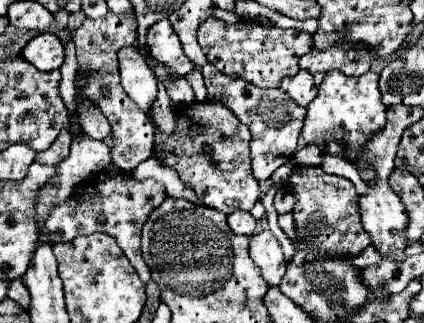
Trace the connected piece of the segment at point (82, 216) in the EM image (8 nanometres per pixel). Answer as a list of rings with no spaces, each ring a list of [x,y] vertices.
[[[96,175],[84,187],[80,187],[70,199],[66,199],[62,205],[54,209],[54,213],[48,217],[46,229],[50,233],[52,243],[72,241],[76,235],[90,235],[94,231],[112,235],[122,247],[124,255],[130,259],[140,281],[148,283],[150,269],[146,267],[142,253],[140,253],[140,231],[148,215],[162,203],[162,197],[166,197],[166,191],[154,179],[140,183],[140,181],[132,181],[126,177],[102,179],[102,175]]]

